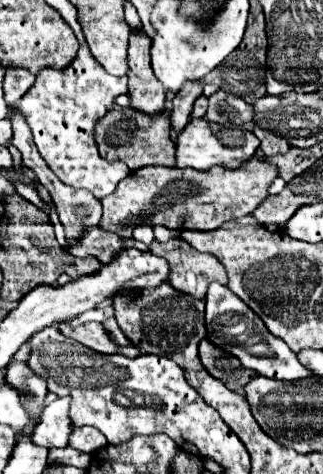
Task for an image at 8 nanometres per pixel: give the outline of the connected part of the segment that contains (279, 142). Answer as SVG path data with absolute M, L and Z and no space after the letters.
M255 129L255 135L261 139L261 151L267 159L275 157L277 153L287 153L291 145L287 145L287 141L279 135L273 135L273 133L267 133L263 129Z

